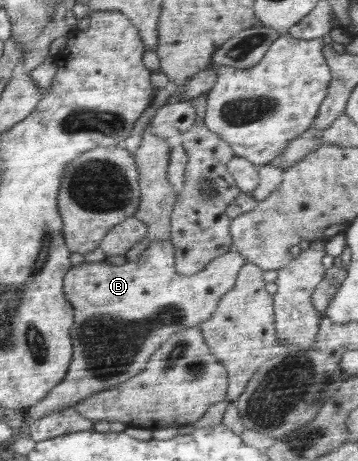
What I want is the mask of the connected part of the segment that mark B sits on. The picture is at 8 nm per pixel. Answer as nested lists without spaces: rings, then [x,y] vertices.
[[[170,239],[167,240],[154,240],[150,246],[145,249],[145,252],[139,255],[137,260],[125,260],[123,264],[111,264],[105,261],[103,262],[83,262],[77,266],[73,266],[73,269],[69,270],[64,275],[64,292],[68,298],[68,302],[72,304],[73,311],[75,311],[75,318],[73,325],[71,325],[71,334],[74,336],[72,340],[72,365],[68,371],[67,379],[61,381],[61,383],[41,402],[37,403],[31,409],[26,410],[26,416],[24,417],[24,428],[37,422],[39,419],[45,418],[47,415],[53,414],[65,410],[66,408],[75,407],[78,402],[83,399],[87,399],[91,395],[100,394],[103,391],[113,388],[117,384],[127,382],[134,376],[140,374],[149,358],[156,349],[159,349],[165,343],[171,335],[177,332],[183,331],[193,326],[199,326],[201,323],[206,322],[207,319],[212,317],[215,313],[216,307],[219,305],[219,299],[225,295],[230,289],[233,289],[235,281],[237,281],[237,275],[239,275],[239,269],[242,265],[247,263],[247,258],[241,255],[237,250],[231,249],[227,254],[220,255],[214,261],[209,262],[209,265],[205,266],[204,270],[193,275],[181,275],[176,271],[176,250],[173,247]]]

